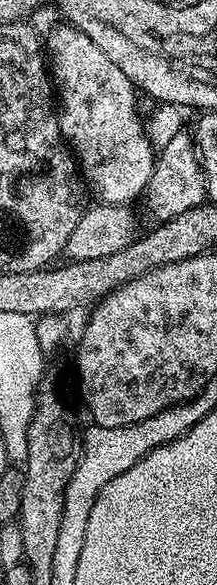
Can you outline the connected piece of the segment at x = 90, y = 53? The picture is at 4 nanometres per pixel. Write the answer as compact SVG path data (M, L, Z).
M65 22L59 23L57 27L51 29L49 33L44 36L44 56L48 61L48 71L52 77L53 87L56 89L56 100L60 105L58 112L58 125L62 131L62 137L66 139L66 143L70 145L85 183L89 185L99 201L104 204L130 204L134 202L137 196L141 197L143 193L150 187L150 179L154 173L154 162L156 159L156 151L153 145L150 144L149 138L146 136L146 127L143 117L138 117L138 104L134 101L136 97L136 89L128 78L124 78L124 74L120 71L120 66L116 66L116 62L110 61L108 54L103 54L97 48L96 42L92 42L92 38L88 38L88 34L84 34L80 29L72 27L72 25Z

